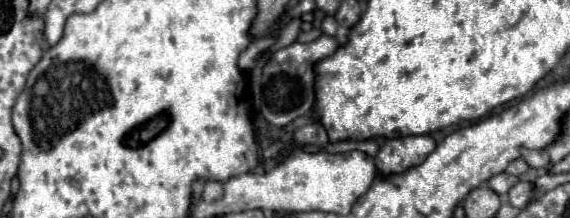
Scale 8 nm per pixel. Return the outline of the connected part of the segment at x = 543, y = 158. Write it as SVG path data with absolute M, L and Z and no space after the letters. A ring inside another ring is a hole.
M521 149L521 157L529 163L529 167L533 169L541 169L541 167L549 167L549 153L547 151L539 151L539 149Z

